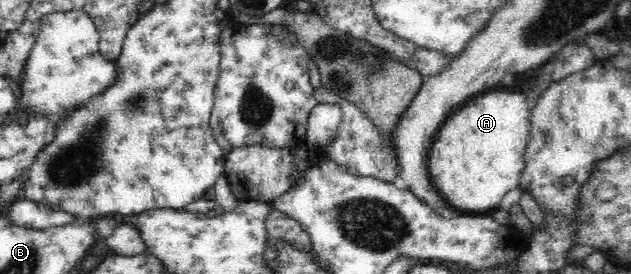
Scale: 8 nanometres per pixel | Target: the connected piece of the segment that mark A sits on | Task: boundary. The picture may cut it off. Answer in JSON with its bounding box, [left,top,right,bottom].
[428,87,531,214]

